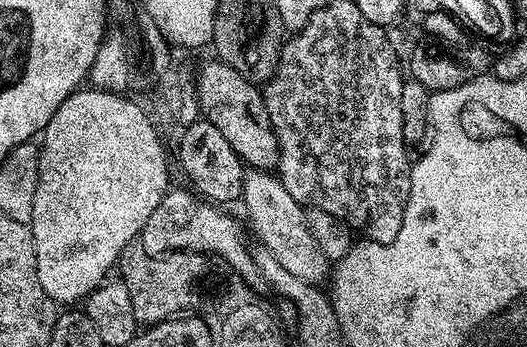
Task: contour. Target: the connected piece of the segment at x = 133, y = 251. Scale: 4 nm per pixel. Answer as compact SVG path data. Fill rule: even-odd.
M140 239L123 246L123 254L117 259L120 279L131 293L131 306L135 306L138 325L152 326L176 317L179 310L194 307L193 288L200 289L210 279L210 257L204 252L166 252L160 256L147 254ZM181 308L181 309L177 309Z

